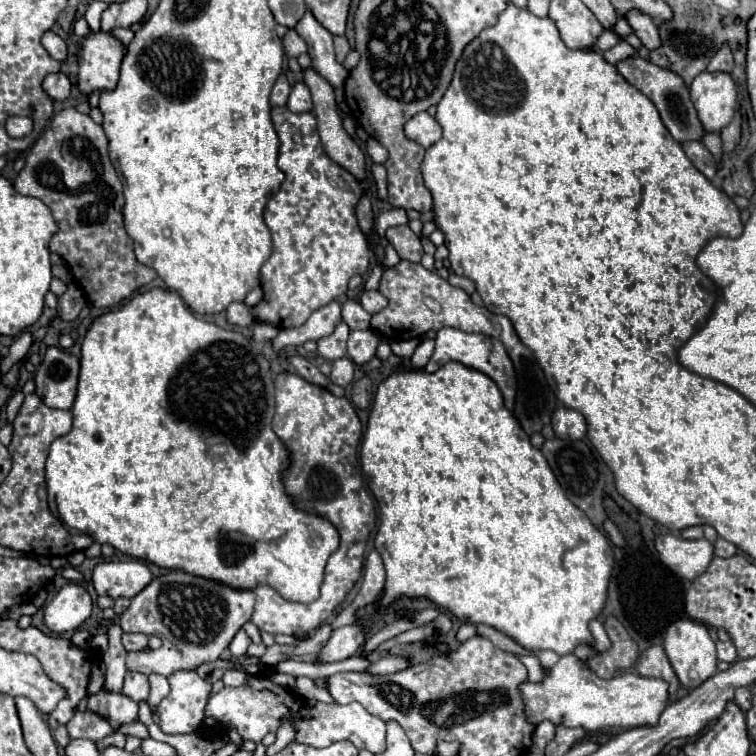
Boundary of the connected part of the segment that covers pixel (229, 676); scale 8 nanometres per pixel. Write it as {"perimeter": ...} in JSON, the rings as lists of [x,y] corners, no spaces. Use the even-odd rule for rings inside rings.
{"perimeter":[[[229,668],[229,670],[225,670],[225,674],[223,674],[223,682],[225,682],[225,686],[243,686],[243,684],[247,682],[247,674]]]}

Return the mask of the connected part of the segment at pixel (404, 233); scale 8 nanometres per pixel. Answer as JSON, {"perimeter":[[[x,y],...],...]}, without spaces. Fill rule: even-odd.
{"perimeter":[[[395,226],[387,230],[387,240],[395,246],[399,256],[409,262],[421,262],[423,248],[419,238],[411,232],[409,226]]]}

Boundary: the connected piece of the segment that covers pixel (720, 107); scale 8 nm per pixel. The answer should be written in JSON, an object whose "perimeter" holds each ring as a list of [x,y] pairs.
{"perimeter":[[[703,72],[693,80],[689,92],[707,132],[721,132],[733,120],[737,90],[729,74]]]}

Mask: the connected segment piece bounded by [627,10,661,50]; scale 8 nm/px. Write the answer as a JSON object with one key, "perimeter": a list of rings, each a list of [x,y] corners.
{"perimeter":[[[633,10],[631,14],[627,14],[627,22],[633,26],[635,34],[641,38],[643,46],[647,50],[655,50],[661,46],[661,38],[659,38],[659,30],[653,24],[653,20],[645,14],[639,14],[637,10]]]}

